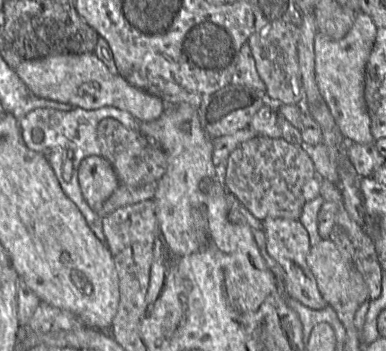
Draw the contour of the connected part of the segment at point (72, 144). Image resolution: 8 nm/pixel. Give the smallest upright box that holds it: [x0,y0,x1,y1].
[19,106,140,228]

